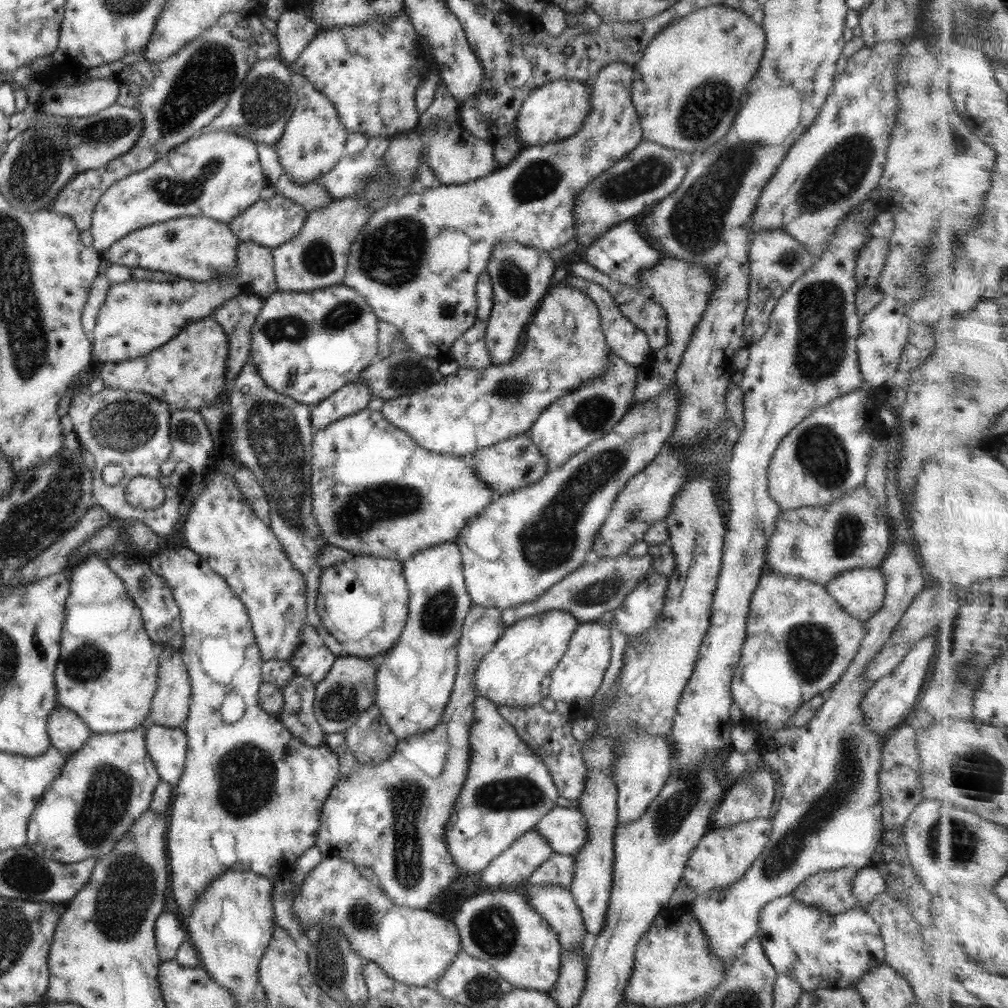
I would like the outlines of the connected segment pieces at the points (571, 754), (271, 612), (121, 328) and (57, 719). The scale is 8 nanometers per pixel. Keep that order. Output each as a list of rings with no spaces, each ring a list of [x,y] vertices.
[[[540,703],[524,709],[502,705],[498,706],[498,713],[514,727],[517,735],[548,767],[559,796],[577,801],[584,792],[587,770],[582,758],[583,743],[572,735],[572,722],[556,711],[546,711]]]
[[[215,464],[209,468],[209,482],[186,512],[183,521],[186,546],[203,556],[210,568],[224,578],[234,595],[244,604],[262,660],[289,660],[300,644],[298,636],[301,628],[307,623],[306,608],[309,599],[306,599],[308,589],[304,577],[287,559],[282,544],[273,530],[255,515],[251,504],[238,488],[235,478],[226,476],[214,468]]]
[[[251,241],[238,243],[237,272],[231,276],[218,276],[210,282],[177,277],[168,282],[144,279],[111,283],[92,331],[96,362],[102,365],[137,359],[166,344],[189,322],[210,318],[212,311],[236,295],[250,293],[266,299],[277,290],[271,248]]]
[[[60,705],[48,716],[47,731],[51,746],[57,748],[65,758],[82,748],[93,734],[74,712]]]

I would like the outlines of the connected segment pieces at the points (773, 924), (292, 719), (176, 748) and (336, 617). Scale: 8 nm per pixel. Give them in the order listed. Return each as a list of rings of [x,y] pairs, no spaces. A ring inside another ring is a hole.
[[[786,894],[762,908],[759,928],[760,932],[757,935],[762,943],[764,954],[775,971],[793,978],[805,991],[813,991],[817,988],[854,988],[865,972],[885,964],[885,946],[878,925],[860,908],[833,915],[806,906],[791,894]]]
[[[296,674],[280,689],[284,697],[284,710],[278,720],[304,744],[313,747],[324,745],[326,733],[313,714],[313,682]]]
[[[149,725],[145,734],[146,750],[161,781],[175,785],[184,770],[187,736],[183,728]]]
[[[356,555],[323,570],[318,594],[312,596],[312,604],[321,611],[326,630],[342,644],[342,653],[373,659],[388,653],[398,643],[409,612],[410,594],[403,574],[403,563],[394,559]]]

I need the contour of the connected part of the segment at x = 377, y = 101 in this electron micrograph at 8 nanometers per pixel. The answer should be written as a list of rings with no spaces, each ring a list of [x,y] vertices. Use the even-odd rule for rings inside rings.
[[[401,10],[396,16],[377,16],[364,24],[359,24],[358,26],[347,26],[346,28],[331,28],[330,30],[318,30],[316,36],[306,45],[306,48],[300,53],[300,56],[288,67],[291,72],[296,74],[301,74],[306,77],[313,85],[316,91],[322,93],[326,96],[334,107],[338,110],[338,119],[342,121],[346,131],[348,133],[362,133],[366,135],[368,139],[375,137],[388,137],[392,138],[398,133],[403,131],[414,130],[419,124],[420,113],[416,109],[416,92],[418,83],[421,82],[423,78],[426,78],[430,73],[430,68],[420,68],[418,64],[424,60],[422,52],[420,52],[420,46],[418,45],[419,33],[414,30],[414,26],[410,22],[409,16],[405,13],[405,10]]]

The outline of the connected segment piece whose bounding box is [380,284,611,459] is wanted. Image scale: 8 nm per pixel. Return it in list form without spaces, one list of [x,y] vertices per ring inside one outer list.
[[[569,285],[550,286],[526,329],[526,344],[520,354],[509,363],[490,365],[487,368],[459,368],[455,374],[444,377],[439,383],[411,395],[385,400],[380,412],[394,426],[402,429],[419,447],[427,451],[454,455],[467,459],[477,448],[489,447],[528,433],[541,412],[567,392],[602,377],[608,369],[611,352],[601,331],[601,316],[589,296]]]

